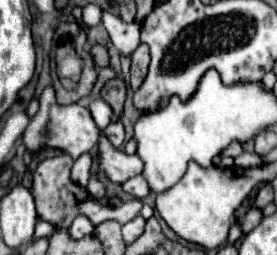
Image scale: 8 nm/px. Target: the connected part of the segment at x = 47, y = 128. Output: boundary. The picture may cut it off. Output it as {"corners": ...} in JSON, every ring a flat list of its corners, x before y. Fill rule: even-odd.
{"corners":[[47,86,43,90,39,102,41,102,39,112,31,118,31,124,23,132,23,144,31,154,39,152,41,148,58,148,71,154,73,160,77,160,81,154,91,152,95,148,99,130,95,128,95,122,91,120,91,114,87,108,83,108,79,104,69,104,69,106,57,104,55,90,51,86]]}

